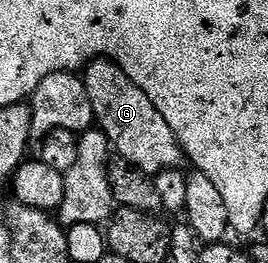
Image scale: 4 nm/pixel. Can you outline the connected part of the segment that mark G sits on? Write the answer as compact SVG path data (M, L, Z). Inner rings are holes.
M96 58L86 65L81 79L87 87L98 131L107 135L107 143L119 151L120 161L132 164L152 178L167 169L178 169L184 159L183 149L175 141L169 124L161 118L149 98L125 73L107 58Z

